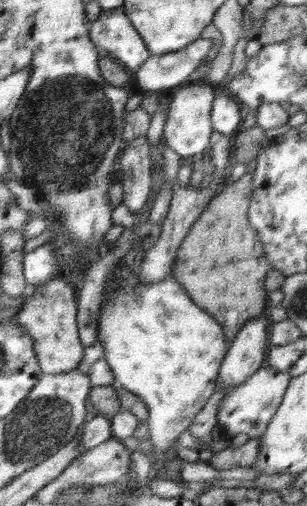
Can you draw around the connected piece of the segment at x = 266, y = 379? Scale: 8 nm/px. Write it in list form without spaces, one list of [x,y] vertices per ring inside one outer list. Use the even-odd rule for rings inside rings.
[[[271,367],[259,368],[245,382],[231,389],[218,405],[216,424],[220,427],[221,436],[232,439],[237,434],[247,434],[250,439],[258,439],[277,412],[291,379],[290,374]]]

